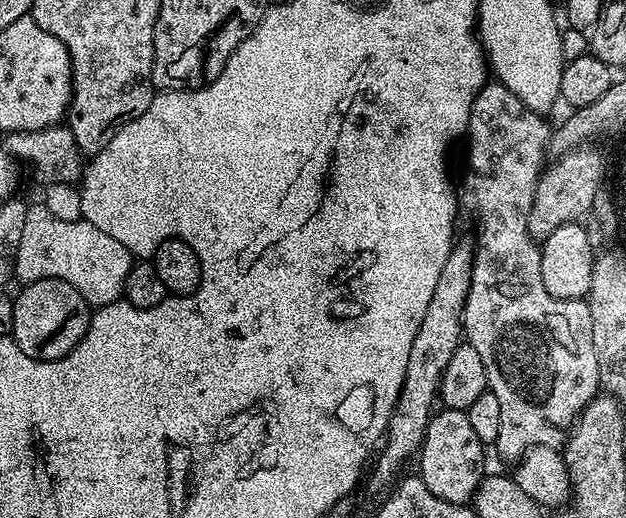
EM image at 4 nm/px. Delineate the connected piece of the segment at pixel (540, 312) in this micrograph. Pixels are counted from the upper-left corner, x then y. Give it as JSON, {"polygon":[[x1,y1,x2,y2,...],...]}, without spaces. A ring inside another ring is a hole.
{"polygon":[[498,81,484,83,483,88,479,90,473,101,469,113,469,125,465,136,467,168,463,171,463,184,458,184,457,187,458,206,462,210,464,207,479,222,479,243,474,244,475,264,471,274,471,288,463,310,463,334,466,342,471,343,473,349,477,349,477,353,481,356,481,362,485,365,487,386,495,394,497,402,501,405,501,433,497,433,497,441,493,444,494,450,499,450,505,458,512,459,512,461,522,459,530,447,555,447,562,444,567,438,572,423,575,422,576,415,582,411,583,406,590,399,595,398,601,391,597,353,593,353,593,317,587,300,586,298,558,299,547,292,541,281,541,257,543,252,540,244,529,233,529,225,527,224,527,214,529,209,533,209,533,197,539,184,539,177,543,174,545,166,543,158,548,158,551,145,553,127,552,124,547,124,547,121,544,116,538,115,533,109,529,109,529,105,525,105,525,101,521,101,516,95,509,93,509,89,505,89,505,85,501,85]]}

